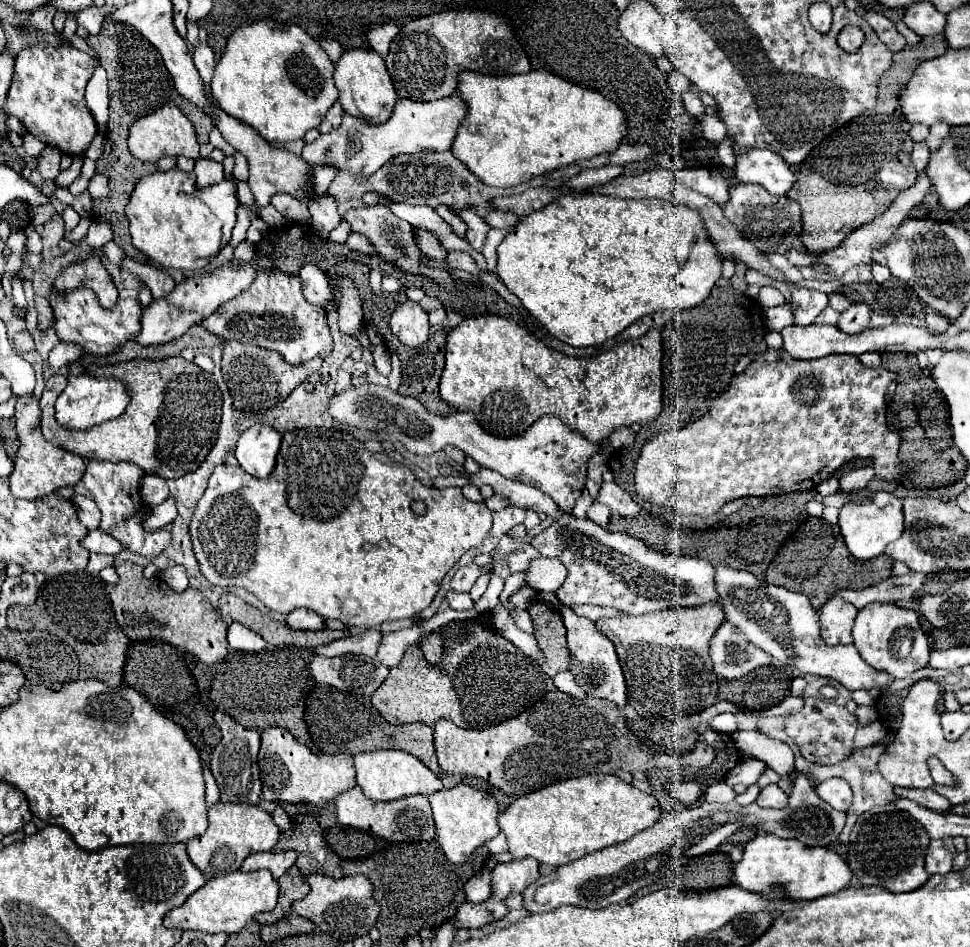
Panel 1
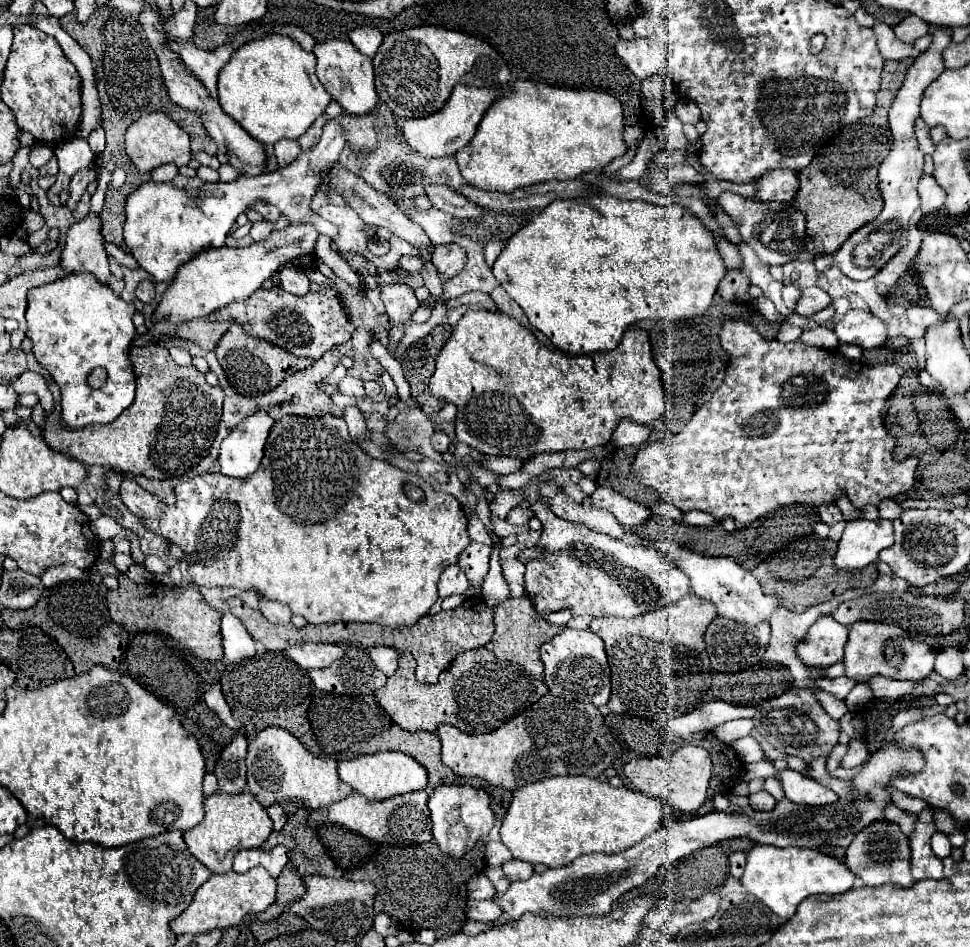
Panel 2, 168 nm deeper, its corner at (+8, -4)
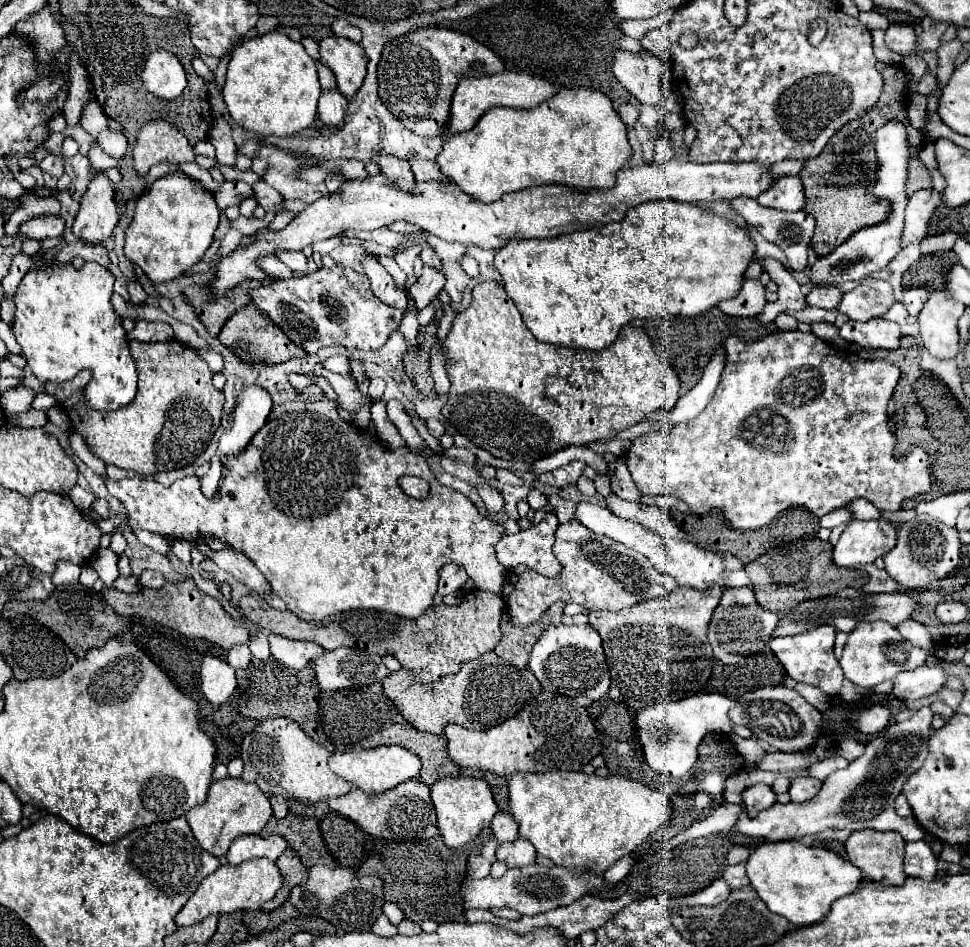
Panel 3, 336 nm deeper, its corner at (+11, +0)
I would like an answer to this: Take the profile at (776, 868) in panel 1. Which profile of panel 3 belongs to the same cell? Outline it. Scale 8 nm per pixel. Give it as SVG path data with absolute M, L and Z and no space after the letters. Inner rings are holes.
M797 840L763 842L757 846L757 850L749 856L747 876L767 908L779 916L785 916L795 926L811 926L821 922L829 914L831 904L841 896L853 894L863 880L861 870L835 852L825 848L809 848Z

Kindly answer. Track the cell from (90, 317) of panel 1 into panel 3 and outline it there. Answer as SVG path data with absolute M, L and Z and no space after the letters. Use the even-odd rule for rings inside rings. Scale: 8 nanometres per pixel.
M51 262L31 268L13 298L15 320L11 328L33 374L41 382L65 382L81 370L91 370L89 406L95 410L117 410L129 404L137 388L125 330L111 306L113 280L113 274L97 262L85 262L81 268Z

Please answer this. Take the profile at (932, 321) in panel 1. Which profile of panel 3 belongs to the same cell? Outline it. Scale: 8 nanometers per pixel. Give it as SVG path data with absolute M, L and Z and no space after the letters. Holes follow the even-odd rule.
M923 286L921 288L907 288L903 294L903 304L909 310L909 314L915 316L921 310L921 306L927 302L927 296L929 296L929 290Z

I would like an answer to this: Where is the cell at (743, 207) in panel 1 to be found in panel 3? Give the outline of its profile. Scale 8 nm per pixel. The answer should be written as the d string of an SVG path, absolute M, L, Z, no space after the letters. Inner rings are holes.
M737 198L731 204L747 220L749 226L757 228L769 242L775 242L777 246L783 248L783 252L791 260L793 270L803 270L807 266L807 248L811 244L811 236L813 236L813 228L815 228L815 220L813 220L811 214L807 214L807 212L783 212L783 210L775 210L775 208L765 208L753 198Z

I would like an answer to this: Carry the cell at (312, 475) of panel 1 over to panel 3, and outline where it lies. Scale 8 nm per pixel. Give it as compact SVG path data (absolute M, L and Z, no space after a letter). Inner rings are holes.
M329 398L317 402L295 400L275 406L265 426L249 442L249 448L225 458L225 470L215 498L207 500L203 494L191 490L185 494L183 506L177 500L177 518L173 518L173 486L165 488L139 474L123 480L109 480L105 462L91 454L81 434L69 432L69 444L75 456L95 474L103 476L107 490L123 502L133 530L147 530L177 540L203 540L207 536L225 540L231 548L241 550L255 562L271 588L301 620L321 622L331 614L357 608L419 618L433 604L439 570L449 562L465 566L479 590L501 594L505 584L507 570L495 558L495 544L505 532L503 524L489 516L481 516L477 506L461 492L441 486L425 460L409 448L389 450L377 434L339 418L337 404ZM405 474L419 476L431 484L425 500L411 498L401 490L397 480Z

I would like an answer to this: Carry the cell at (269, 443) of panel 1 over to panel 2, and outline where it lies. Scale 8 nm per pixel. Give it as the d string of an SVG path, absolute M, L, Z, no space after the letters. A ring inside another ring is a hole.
M264 410L254 412L242 424L238 424L220 446L220 472L232 478L246 478L254 474L260 466L272 424L274 420Z

